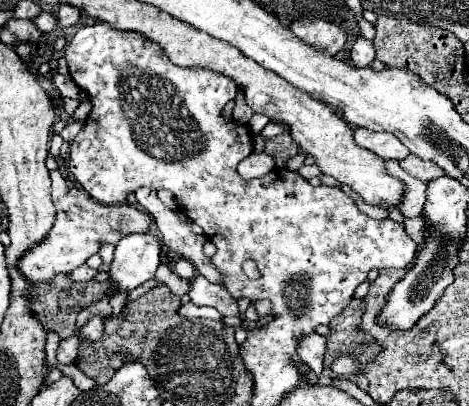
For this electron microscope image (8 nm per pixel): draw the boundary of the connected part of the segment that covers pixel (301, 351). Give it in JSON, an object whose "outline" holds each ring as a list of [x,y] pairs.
{"outline":[[[310,332],[298,340],[298,356],[302,362],[310,366],[314,374],[320,376],[322,372],[322,362],[324,362],[324,352],[326,352],[326,338]]]}

